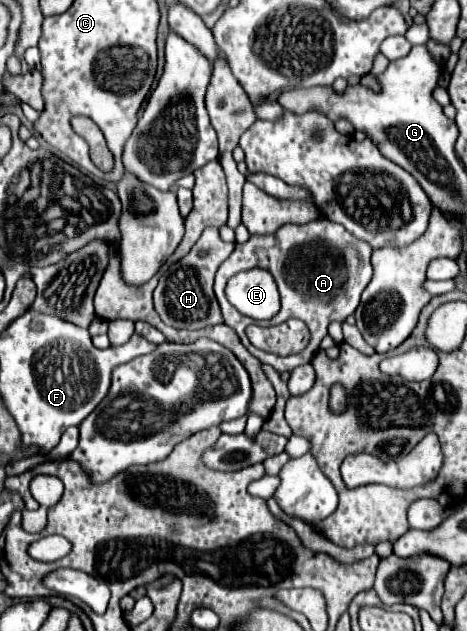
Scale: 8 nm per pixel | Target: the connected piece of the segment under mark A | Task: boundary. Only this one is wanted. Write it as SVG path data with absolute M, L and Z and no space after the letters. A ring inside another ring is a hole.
M322 217L318 221L310 221L306 225L292 225L292 223L282 225L276 233L270 233L270 235L252 235L244 245L236 243L232 255L220 265L220 269L216 273L214 291L216 291L216 299L220 303L220 309L222 309L224 323L238 333L244 347L256 359L260 359L266 365L272 365L278 373L292 371L294 367L306 365L312 361L312 357L316 355L316 351L320 347L320 341L326 337L328 325L332 321L344 321L348 315L352 315L356 311L356 307L360 303L360 295L372 279L370 255L372 255L372 247L366 241L356 239L342 225L332 223L326 217ZM250 267L268 269L278 283L280 297L282 297L280 313L270 321L262 321L262 325L272 327L272 325L284 323L290 317L302 319L310 329L310 343L308 343L306 351L302 351L298 355L290 355L290 357L280 357L280 355L268 355L266 351L252 349L252 343L248 341L244 329L248 325L252 325L254 319L248 319L246 315L232 309L224 297L226 281L232 275L236 275L238 271L246 271Z

